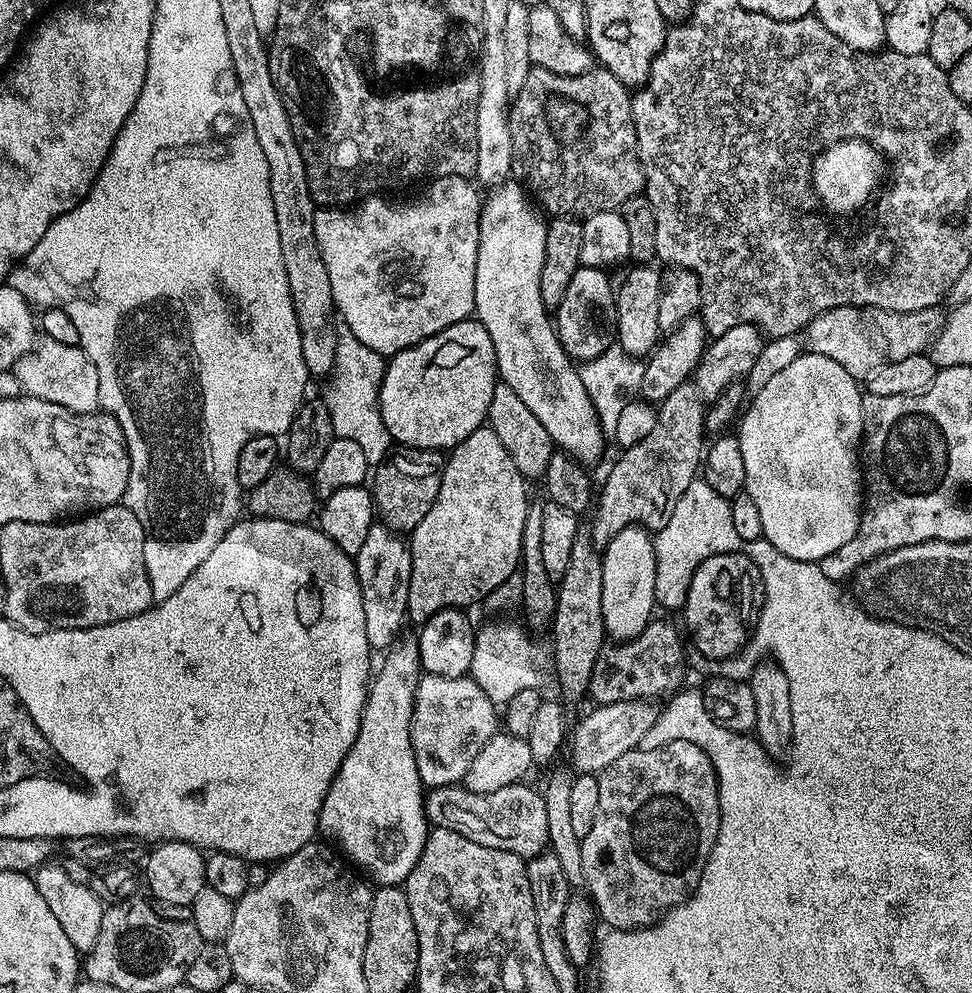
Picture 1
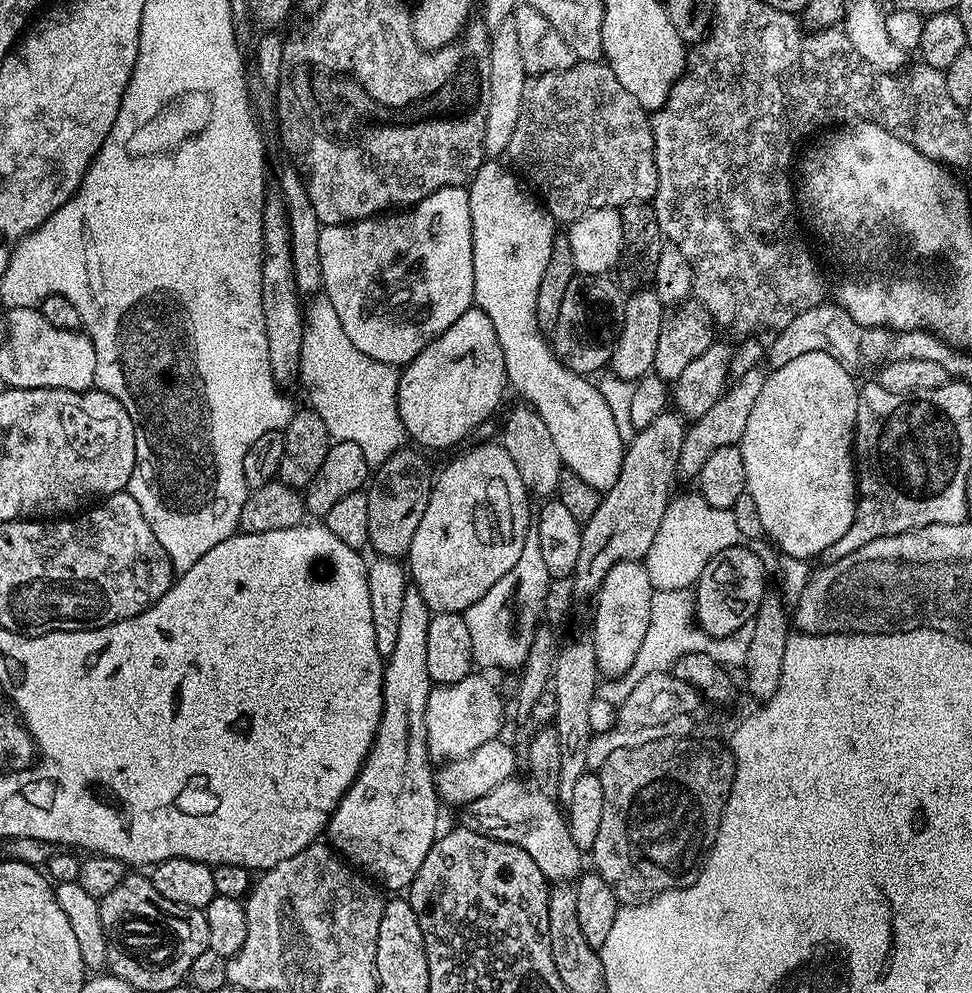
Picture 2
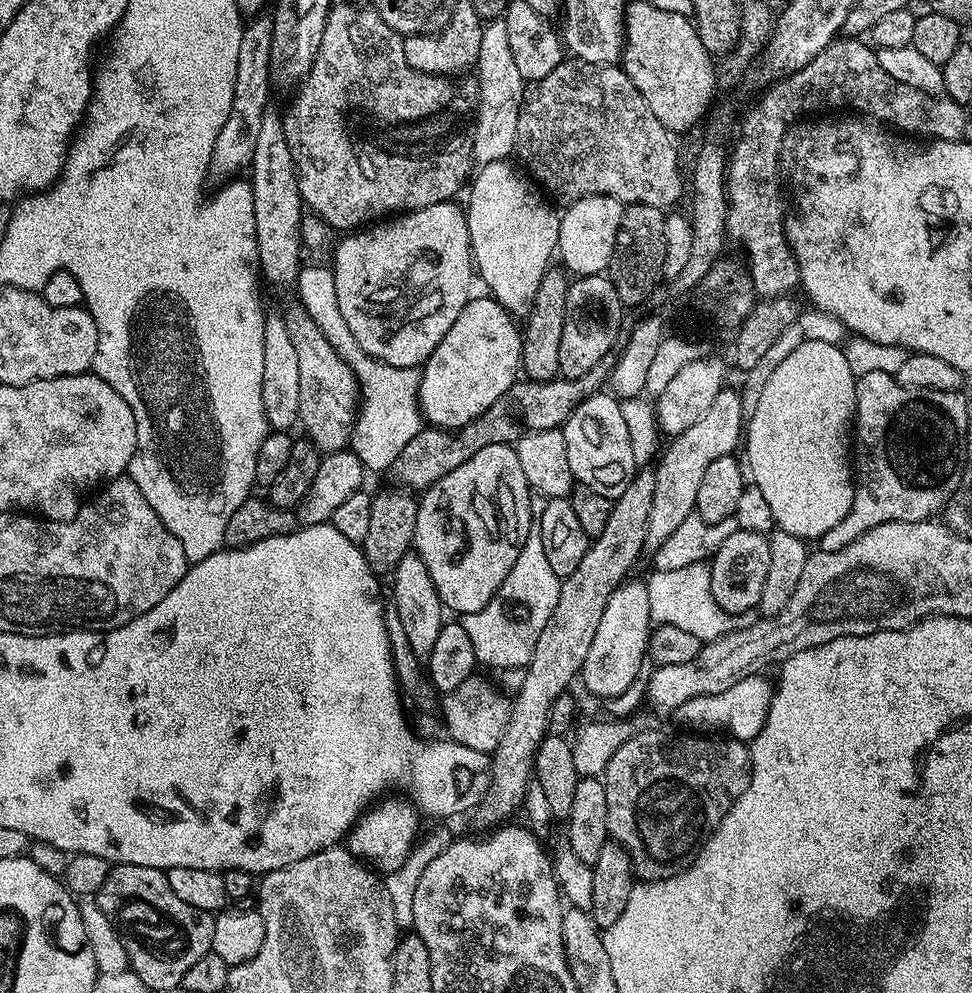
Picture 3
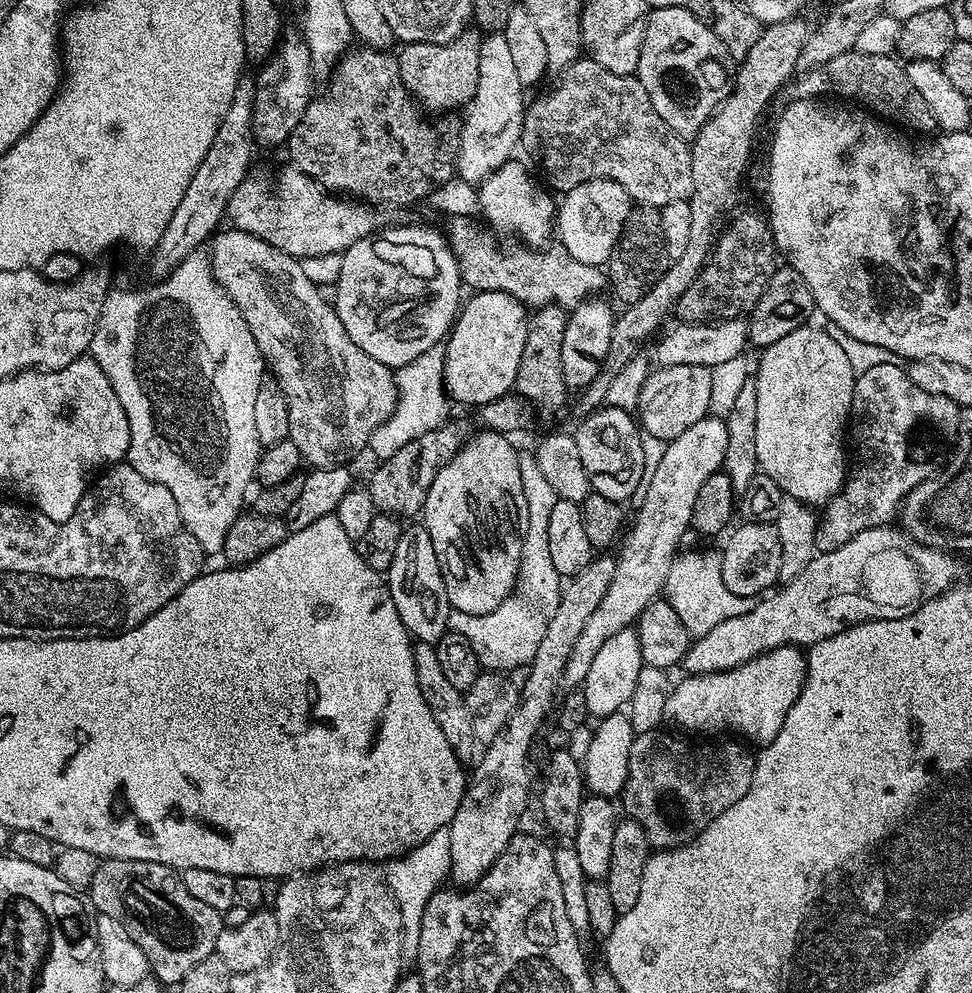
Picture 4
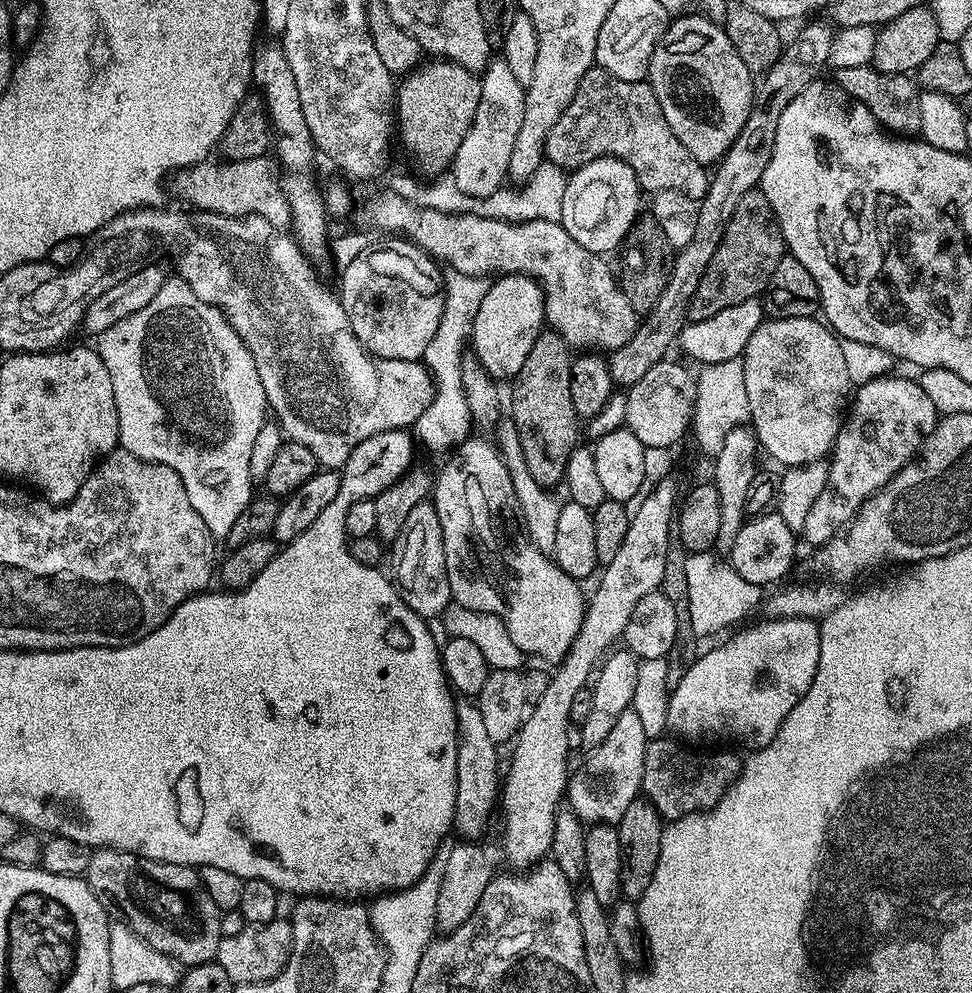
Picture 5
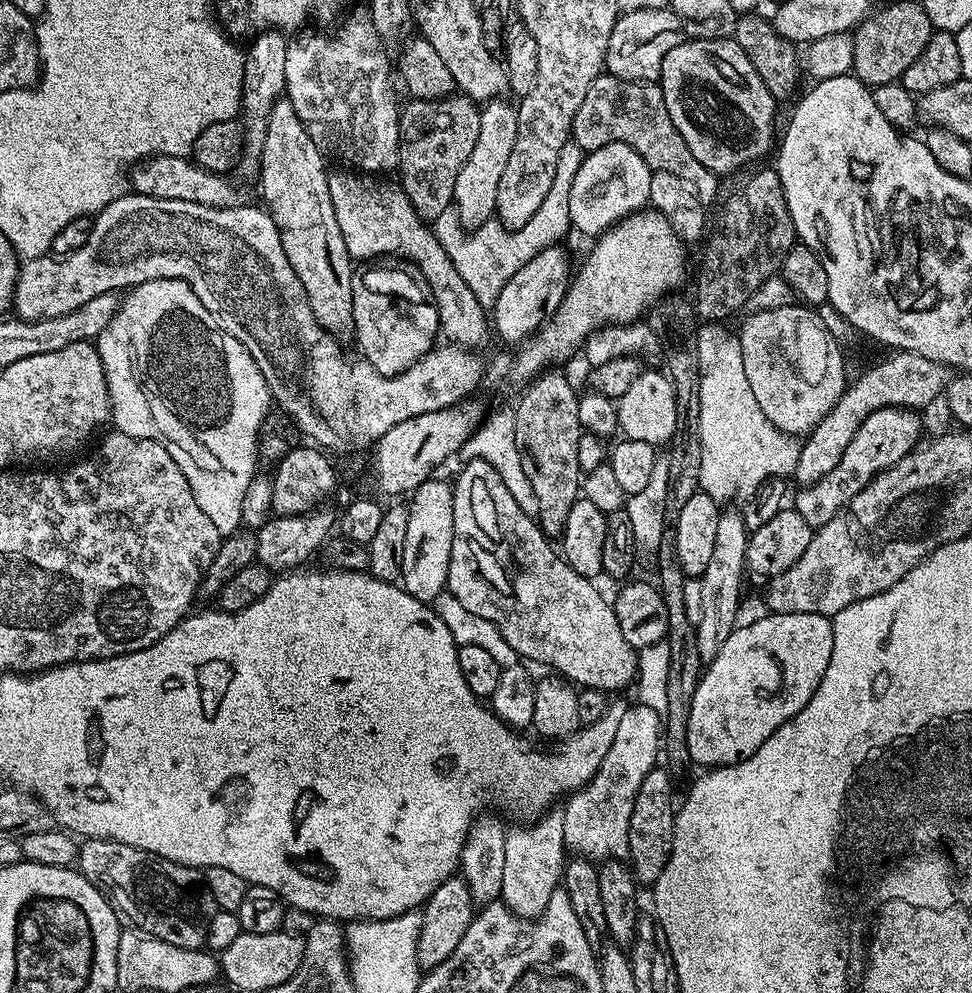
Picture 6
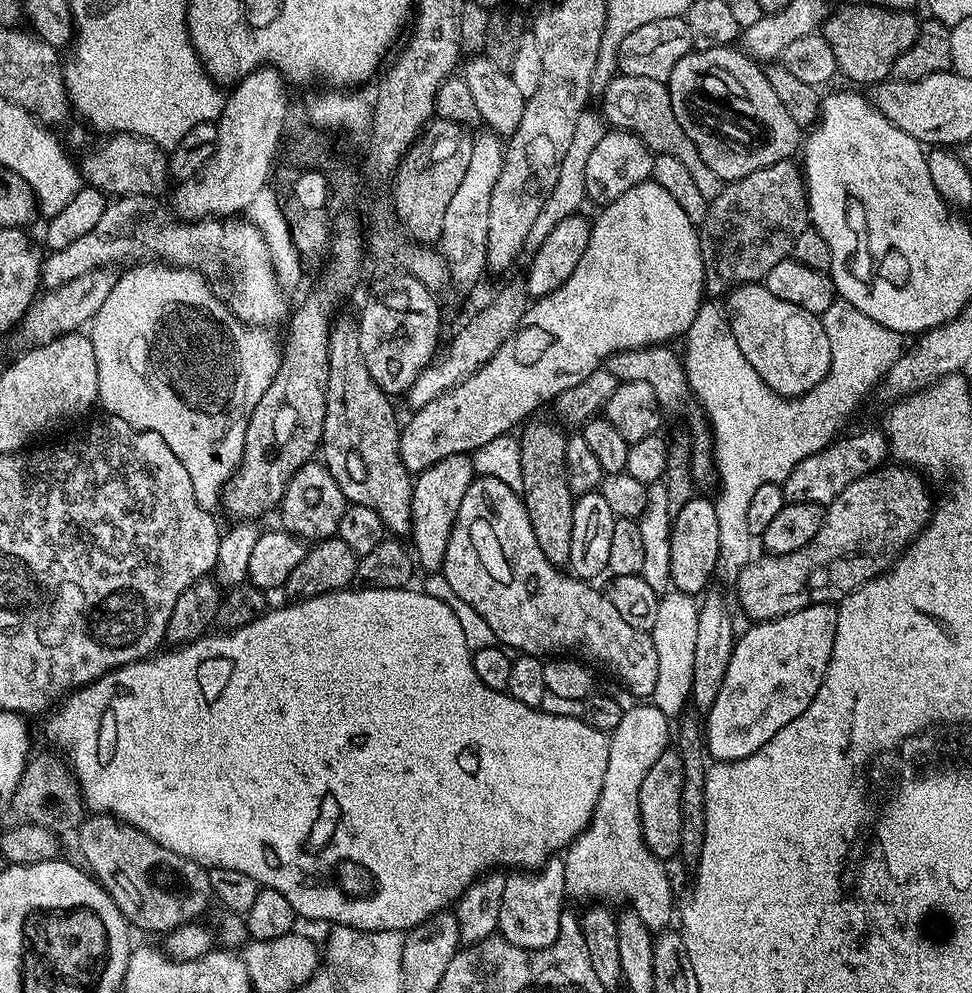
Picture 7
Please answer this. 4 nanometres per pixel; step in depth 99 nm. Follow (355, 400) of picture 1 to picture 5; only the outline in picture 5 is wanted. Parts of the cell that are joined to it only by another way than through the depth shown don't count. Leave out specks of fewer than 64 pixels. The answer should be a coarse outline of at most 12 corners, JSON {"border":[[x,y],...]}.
{"border":[[443,277],[442,318],[422,357],[436,393],[416,419],[432,452],[463,444],[473,418],[460,358],[487,279]]}

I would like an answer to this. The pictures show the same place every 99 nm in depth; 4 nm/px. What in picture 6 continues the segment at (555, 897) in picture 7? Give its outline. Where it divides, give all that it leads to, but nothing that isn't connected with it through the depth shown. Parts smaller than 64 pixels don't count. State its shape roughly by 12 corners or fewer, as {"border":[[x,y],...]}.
{"border":[[564,813],[511,829],[499,899],[535,920],[561,887]]}

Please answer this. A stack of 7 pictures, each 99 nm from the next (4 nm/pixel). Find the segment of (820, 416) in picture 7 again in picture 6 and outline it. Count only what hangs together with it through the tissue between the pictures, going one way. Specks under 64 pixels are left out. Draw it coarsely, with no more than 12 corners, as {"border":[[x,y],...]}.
{"border":[[698,328],[702,468],[718,502],[791,477],[801,441],[754,402],[742,346]]}

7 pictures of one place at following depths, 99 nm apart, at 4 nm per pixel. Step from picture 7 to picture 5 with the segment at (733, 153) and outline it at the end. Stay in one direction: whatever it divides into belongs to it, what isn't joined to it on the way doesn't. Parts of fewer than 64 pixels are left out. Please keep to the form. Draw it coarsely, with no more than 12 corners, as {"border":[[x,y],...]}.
{"border":[[676,16],[646,82],[712,166],[742,134],[754,74],[723,27]]}

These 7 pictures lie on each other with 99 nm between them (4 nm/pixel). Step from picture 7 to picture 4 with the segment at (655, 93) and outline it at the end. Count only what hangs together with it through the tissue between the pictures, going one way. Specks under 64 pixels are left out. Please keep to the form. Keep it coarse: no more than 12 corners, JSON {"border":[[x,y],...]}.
{"border":[[575,60],[527,105],[549,189],[690,198],[689,141],[635,75]]}

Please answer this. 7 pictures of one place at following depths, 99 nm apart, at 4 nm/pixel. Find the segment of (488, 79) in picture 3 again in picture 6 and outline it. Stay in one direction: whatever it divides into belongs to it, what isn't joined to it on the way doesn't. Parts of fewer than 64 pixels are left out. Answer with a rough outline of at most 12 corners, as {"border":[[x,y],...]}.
{"border":[[517,105],[480,108],[454,210],[471,230],[493,217],[518,134]]}

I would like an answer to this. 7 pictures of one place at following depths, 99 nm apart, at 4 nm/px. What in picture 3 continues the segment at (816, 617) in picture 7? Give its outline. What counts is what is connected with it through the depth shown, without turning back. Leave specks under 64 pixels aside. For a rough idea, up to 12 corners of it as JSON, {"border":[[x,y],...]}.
{"border":[[742,678],[690,698],[674,719],[700,734],[728,728],[750,742],[768,717],[773,681]]}

